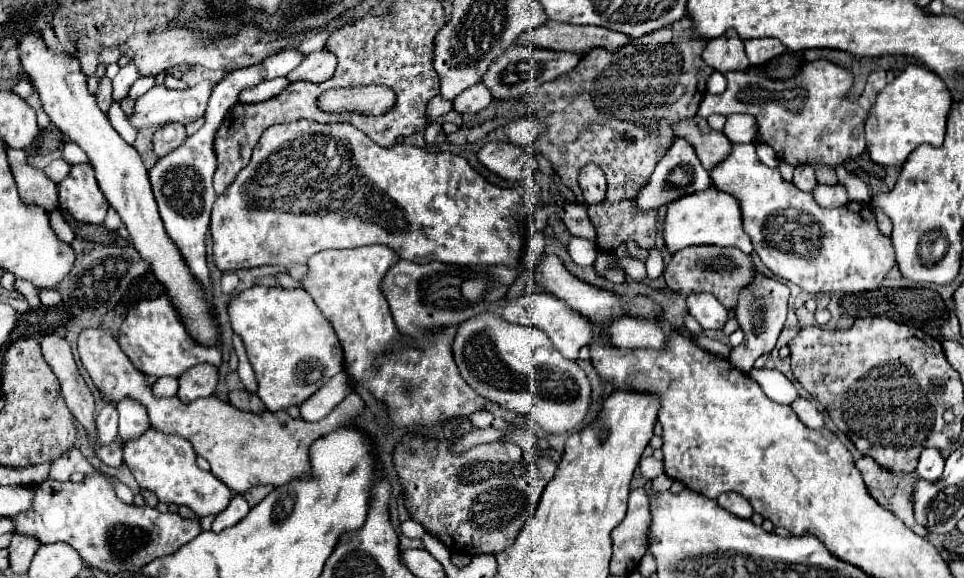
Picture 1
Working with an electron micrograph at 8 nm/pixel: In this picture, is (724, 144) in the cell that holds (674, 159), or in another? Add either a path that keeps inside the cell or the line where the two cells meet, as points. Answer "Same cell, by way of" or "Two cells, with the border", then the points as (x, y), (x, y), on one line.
Two cells, with the border (675, 138), (685, 139), (690, 145), (693, 145), (694, 151), (702, 162), (704, 169), (710, 172)

